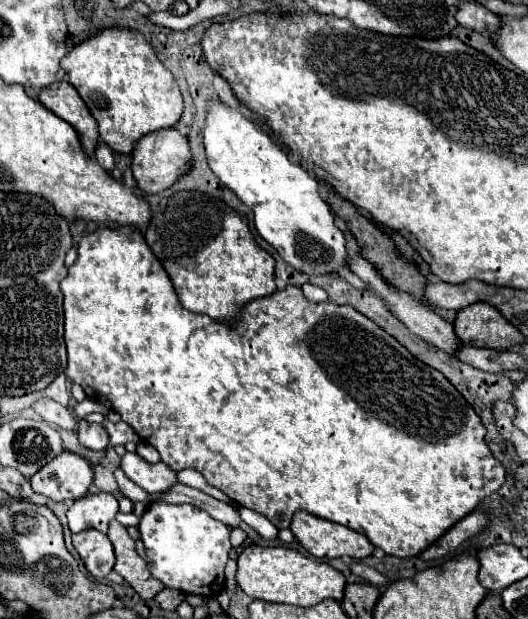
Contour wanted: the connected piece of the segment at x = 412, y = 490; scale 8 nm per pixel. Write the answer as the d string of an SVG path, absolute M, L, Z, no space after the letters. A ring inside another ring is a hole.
M133 225L109 229L99 227L85 235L77 247L77 261L69 267L69 275L61 281L65 295L65 343L67 343L67 377L81 385L91 401L113 409L121 419L135 429L135 433L153 445L161 461L171 469L181 471L187 467L203 473L209 485L221 489L229 499L241 507L257 511L277 527L289 529L295 511L307 511L315 517L347 525L359 533L365 533L369 541L393 557L415 557L435 543L449 527L469 515L485 497L495 493L505 483L505 467L491 455L485 443L485 427L473 407L451 387L451 383L439 375L433 367L419 363L403 345L387 335L377 323L355 311L351 305L335 305L333 301L311 303L305 299L301 287L287 285L283 291L275 291L267 297L249 301L249 327L247 331L233 327L227 321L217 321L207 315L197 315L181 307L179 297L173 289L167 271L155 253L147 247L145 237ZM325 363L331 363L327 375Z

